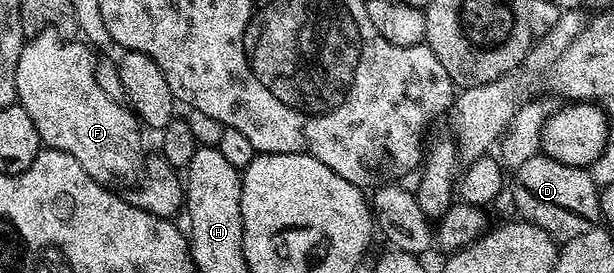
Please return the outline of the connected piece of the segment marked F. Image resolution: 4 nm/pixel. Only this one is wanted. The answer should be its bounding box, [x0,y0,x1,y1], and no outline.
[17,31,145,187]

